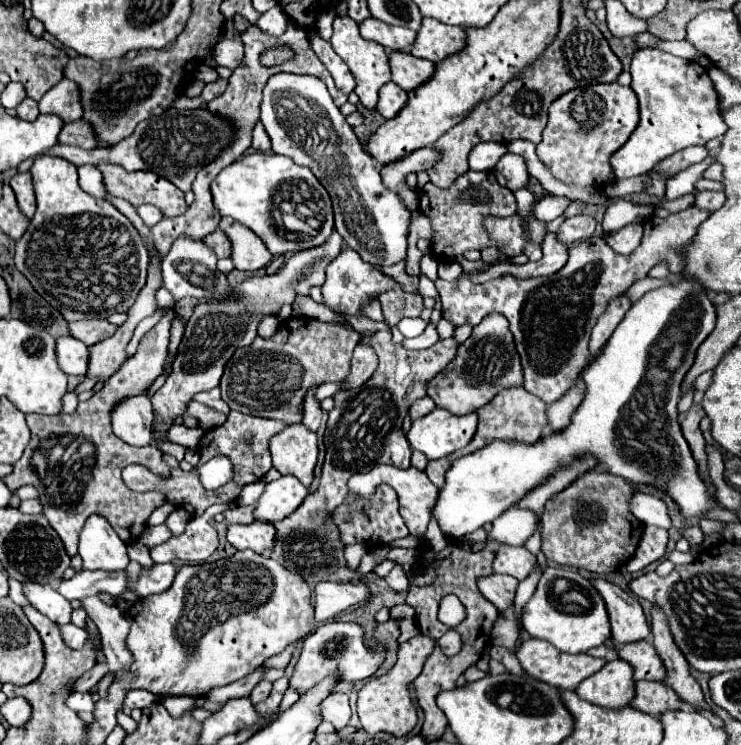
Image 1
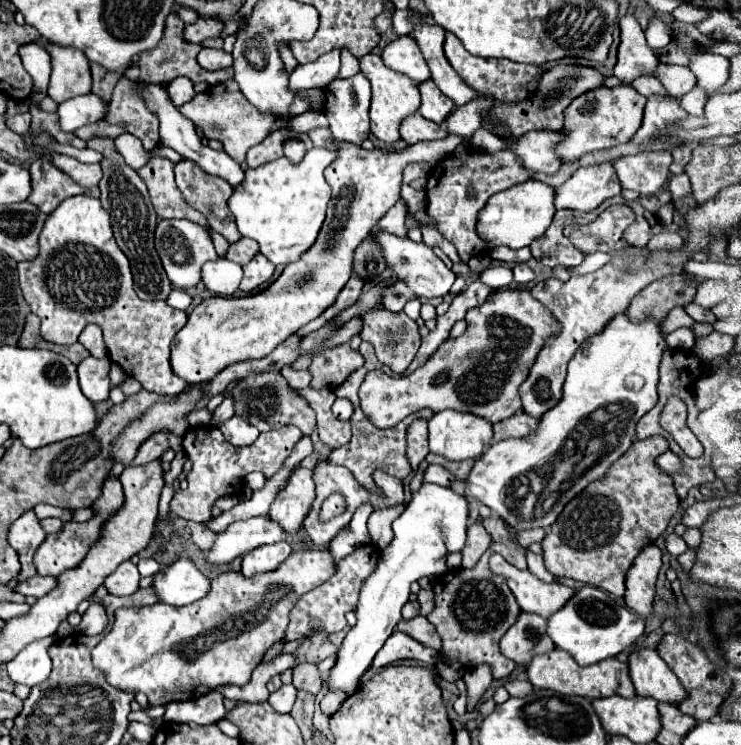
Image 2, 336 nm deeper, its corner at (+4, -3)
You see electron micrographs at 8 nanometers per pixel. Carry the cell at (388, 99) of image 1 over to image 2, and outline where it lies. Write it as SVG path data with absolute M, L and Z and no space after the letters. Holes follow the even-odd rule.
M416 113L416 115L410 115L408 119L404 119L400 135L408 145L414 145L414 143L420 143L420 141L444 139L448 133L446 133L444 125L436 125L428 119L424 119L420 113Z

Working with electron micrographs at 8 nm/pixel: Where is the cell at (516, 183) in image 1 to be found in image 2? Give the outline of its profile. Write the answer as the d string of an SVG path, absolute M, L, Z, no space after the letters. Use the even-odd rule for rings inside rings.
M532 179L528 183L520 183L516 187L510 187L508 191L492 195L486 207L480 211L476 225L480 239L486 243L486 251L502 245L510 249L520 249L530 245L540 235L544 235L556 213L556 209L552 207L552 191L554 187Z

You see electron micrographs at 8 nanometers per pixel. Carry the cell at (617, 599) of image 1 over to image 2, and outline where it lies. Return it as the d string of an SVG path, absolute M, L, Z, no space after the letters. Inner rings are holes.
M636 651L632 653L628 665L638 695L652 697L658 703L670 703L670 705L680 705L688 697L684 685L660 659L658 651Z

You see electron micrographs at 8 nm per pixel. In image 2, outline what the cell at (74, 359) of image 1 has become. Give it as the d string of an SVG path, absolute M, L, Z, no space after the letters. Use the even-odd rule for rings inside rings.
M88 357L84 359L84 363L78 365L78 379L80 379L80 387L82 393L92 401L106 401L110 395L110 359L96 359L96 357Z

